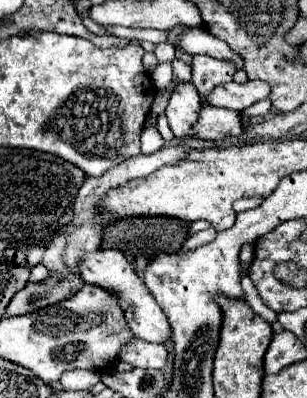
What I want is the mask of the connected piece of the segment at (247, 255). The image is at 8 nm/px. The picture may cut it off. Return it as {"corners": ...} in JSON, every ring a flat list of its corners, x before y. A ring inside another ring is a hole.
{"corners":[[244,244,242,250,240,250,238,260,240,260,240,266,242,266,244,274,248,274,248,268,250,268,250,264,252,264,252,260,254,260,254,246,252,246,252,244]]}

